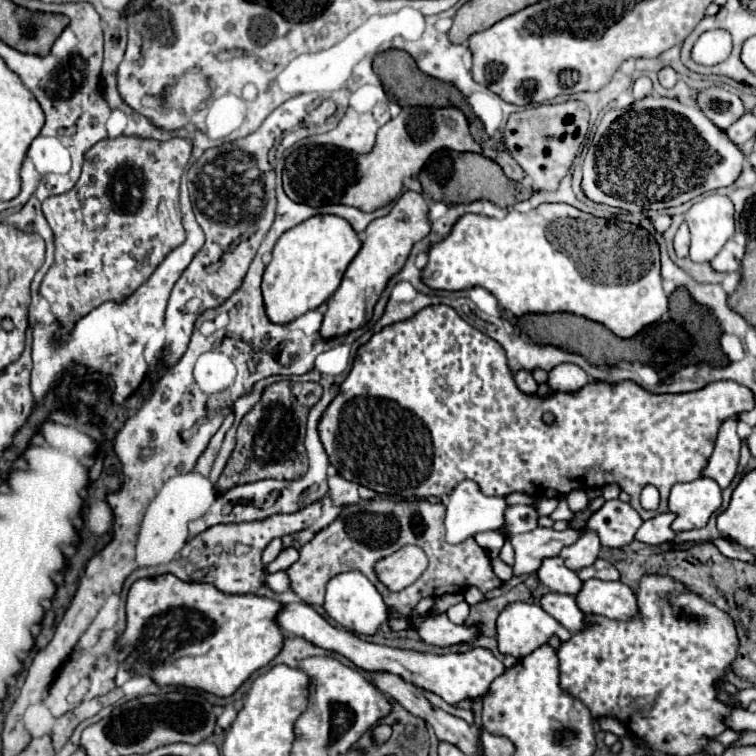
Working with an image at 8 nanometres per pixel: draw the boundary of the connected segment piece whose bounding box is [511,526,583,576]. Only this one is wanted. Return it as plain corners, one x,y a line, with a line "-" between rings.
535,528
531,532
519,534
511,538
511,544
515,548
515,564
513,564
513,576
523,576
539,570
539,564
545,558
559,556
559,552
565,546
571,546
583,530
567,528
563,532
557,532
553,528

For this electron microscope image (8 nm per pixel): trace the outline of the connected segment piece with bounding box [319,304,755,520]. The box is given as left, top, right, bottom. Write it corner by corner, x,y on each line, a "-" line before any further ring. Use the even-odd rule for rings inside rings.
439,304
439,306
423,308
419,314
415,314
413,318
409,318
405,322
397,322
393,326
383,328
365,346
359,348
359,352
355,356
355,366
351,368
347,380
341,384
339,396
329,404
329,408
325,410
325,414
321,418
319,436
321,436
321,442
325,446
325,452
331,460
331,464
339,470
339,476
343,476
345,480
357,482
361,486
367,486
367,488
371,488
379,494
397,494
401,498
445,496
445,494
451,494
461,480
473,480
489,496
507,496
507,494
513,494
513,492
523,492
523,494
539,496
539,498
543,498
543,496
563,498
571,490
585,488
585,474
587,474
587,490
593,488
593,486
601,488
605,484
617,484
621,490
625,490
631,496
629,504
639,512
639,516
643,520
649,520
649,518
653,518
661,512
669,512
667,498
669,498
669,490
675,484
691,482
691,480
697,480
701,476
701,470
707,466
707,460
713,452
715,436
719,432
719,424
723,424
723,420
727,420
727,418
733,418
733,416
739,416
743,412
753,410
753,406
755,406
753,392
747,386
737,384
737,382
729,382
729,380
711,382
705,388
701,388
697,392
687,392
687,394
649,394
647,390
639,388
633,382
621,382
621,384
615,384
615,386
603,384
603,382
591,382
577,394
555,392
555,396
551,396
551,398
527,396
517,388
517,384
513,380
513,372
507,366
503,346
499,342
495,342
493,338
489,338
487,334
473,328
471,324
467,324
451,306
-
545,412
555,414
557,422
553,426
547,426
543,422
-
647,484
653,484
661,492
661,504
653,512
643,510
641,504
639,504
639,494

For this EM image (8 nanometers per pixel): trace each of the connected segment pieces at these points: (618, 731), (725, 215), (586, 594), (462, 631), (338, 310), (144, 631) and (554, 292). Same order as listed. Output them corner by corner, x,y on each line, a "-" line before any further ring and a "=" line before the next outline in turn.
602,717
598,720
598,723
600,725
600,728
602,731
605,732
611,732
615,735
617,735
619,738
624,737
627,733
627,729
619,720
613,717
=
705,196
685,212
685,222
691,232
689,258
711,262
735,232
733,204
727,196
=
587,580
575,600
585,614
599,614
613,620
631,620
639,614
635,592
623,582
=
439,614
439,616
425,616
425,618
415,618
415,630
419,632
419,636
433,646
453,646
453,644
463,644
469,640
475,640
479,636
475,626
457,626
453,624
447,614
=
405,192
387,216
373,220
365,230
365,240
359,254
349,264
337,292
327,300
327,312
319,330
321,338
331,340
365,326
373,316
373,308
387,282
399,272
399,268
403,268
413,244
423,240
429,232
431,224
427,220
427,202
417,192
=
173,574
153,580
137,580
127,596
127,628
119,648
135,650
137,658
129,660
133,674
147,674
159,686
183,684
207,690
215,696
231,696
255,670
267,666
283,648
283,632
275,622
283,604
255,594
225,594
211,584
183,582
=
541,204
535,210
521,214
521,212
509,212
505,218
487,218
487,216
479,216
479,214
465,214
457,220
457,224
453,226
451,234
441,240
439,244
433,244
429,248
429,260
425,264
425,268
421,270
421,280
433,288
433,290
467,290
467,288
475,288
481,286
485,290
489,290
501,308
513,312
515,316
525,316
525,314
551,314
551,312
569,312
569,314
577,314
583,318
589,318
593,322
599,322
603,326
607,326
615,336
619,338
631,338
635,336
639,330
643,330
645,326
657,322
665,312
667,312
667,294
663,292
661,286
661,274
659,274
659,246
655,244
655,240
645,232
645,230
629,230
625,232
627,224
623,222
609,222
603,218
595,218
591,214
585,214
569,204

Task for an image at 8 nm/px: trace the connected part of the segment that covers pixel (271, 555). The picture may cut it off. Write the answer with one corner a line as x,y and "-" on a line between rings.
275,538
275,540
265,548
265,552
263,552
263,564
267,566
269,562
273,562
273,560
277,558
277,554
281,552
281,548
283,548
283,546
281,546
281,540

